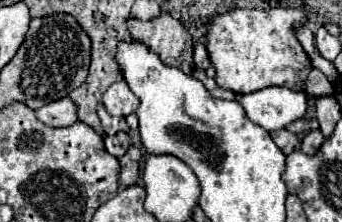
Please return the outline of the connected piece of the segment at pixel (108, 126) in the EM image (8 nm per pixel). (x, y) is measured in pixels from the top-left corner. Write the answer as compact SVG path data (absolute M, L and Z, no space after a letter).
M99 107L99 119L101 119L101 123L103 123L103 129L105 129L105 133L107 135L115 135L115 133L119 133L119 131L129 131L129 127L125 125L123 129L119 129L119 121L117 119L113 119L103 107Z

